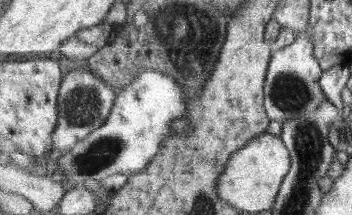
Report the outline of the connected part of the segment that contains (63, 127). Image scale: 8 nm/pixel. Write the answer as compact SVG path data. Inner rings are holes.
M75 68L62 81L58 98L60 118L58 127L54 132L55 149L68 153L80 142L88 139L96 130L110 118L112 108L116 103L117 91L107 82L103 81L93 71L87 73Z

